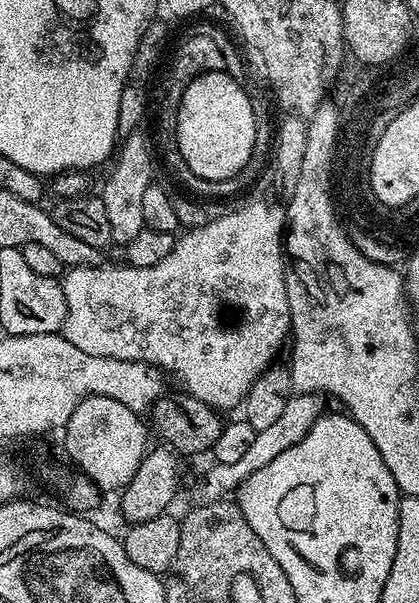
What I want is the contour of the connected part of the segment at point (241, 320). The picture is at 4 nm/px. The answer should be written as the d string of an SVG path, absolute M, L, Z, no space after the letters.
M248 203L237 211L225 210L210 225L205 227L193 227L183 232L177 238L174 249L170 249L169 255L158 261L158 265L146 265L145 267L70 267L63 272L62 282L66 293L66 321L62 328L62 334L70 341L70 345L78 345L82 353L90 353L94 357L121 359L122 361L134 361L135 363L147 363L150 367L159 367L165 376L177 379L181 383L183 394L192 395L198 401L202 401L213 411L227 413L231 407L239 408L244 402L246 393L250 393L250 387L258 381L258 377L267 367L277 362L276 354L285 350L290 339L292 322L290 321L290 301L286 297L286 277L284 276L284 228L286 226L286 211L283 206L276 203Z

